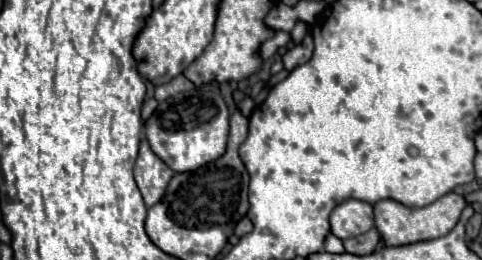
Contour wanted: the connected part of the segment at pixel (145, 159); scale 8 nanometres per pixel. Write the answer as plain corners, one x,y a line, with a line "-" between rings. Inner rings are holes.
141,137
139,157
135,161
135,181
137,181
137,187
139,187
147,207
155,205
161,199
171,177
173,177
173,169
169,165
165,165
151,151
149,141
145,137

